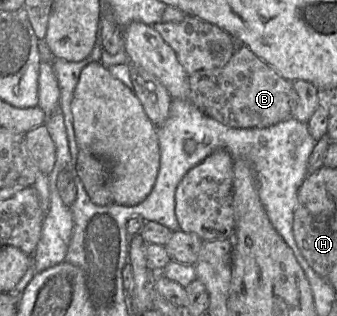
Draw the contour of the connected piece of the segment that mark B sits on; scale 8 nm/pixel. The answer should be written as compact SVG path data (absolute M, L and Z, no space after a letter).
M245 45L238 46L225 66L189 74L189 85L190 101L230 127L267 128L293 116L296 102L293 81L282 77Z

